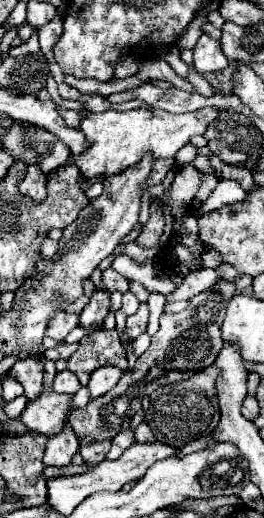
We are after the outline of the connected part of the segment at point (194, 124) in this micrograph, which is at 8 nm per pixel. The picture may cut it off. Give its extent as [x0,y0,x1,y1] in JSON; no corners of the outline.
[65,108,217,180]

